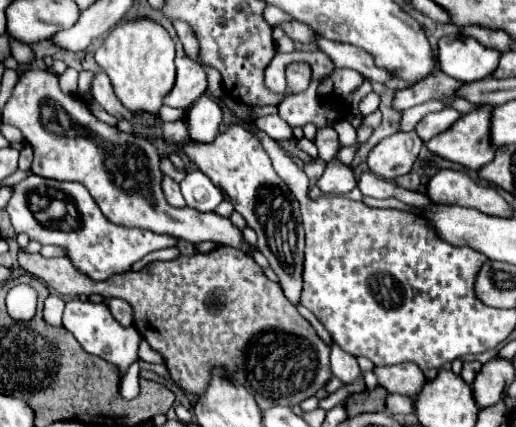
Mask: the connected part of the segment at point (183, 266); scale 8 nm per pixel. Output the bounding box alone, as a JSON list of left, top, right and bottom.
[18,246,332,410]

